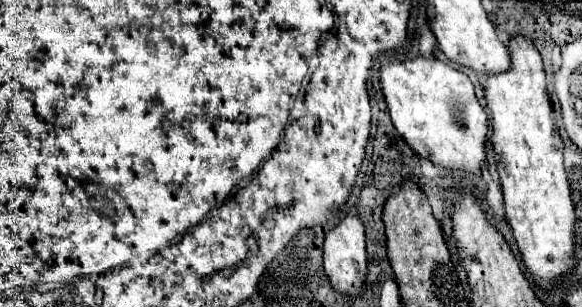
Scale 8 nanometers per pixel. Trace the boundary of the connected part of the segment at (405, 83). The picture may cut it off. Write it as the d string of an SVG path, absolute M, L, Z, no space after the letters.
M417 57L405 63L383 65L381 83L395 129L419 157L451 171L481 173L489 121L463 71L435 57Z

